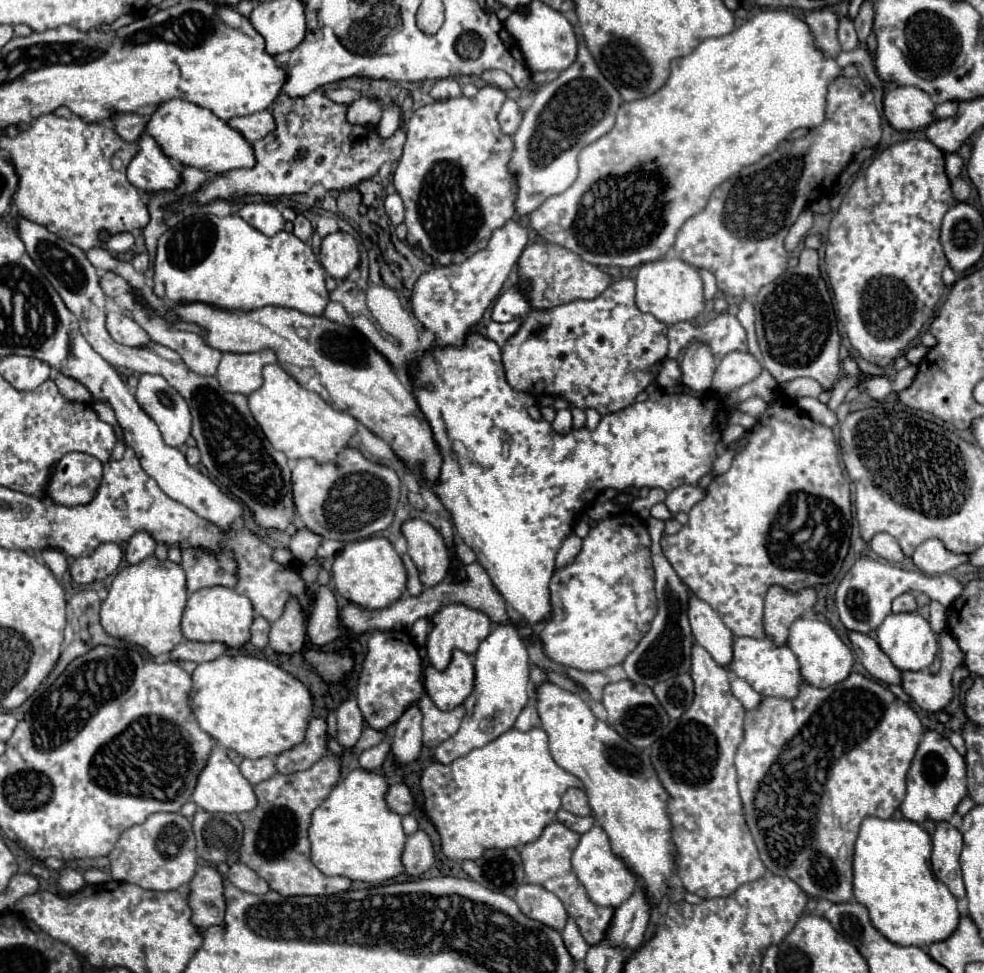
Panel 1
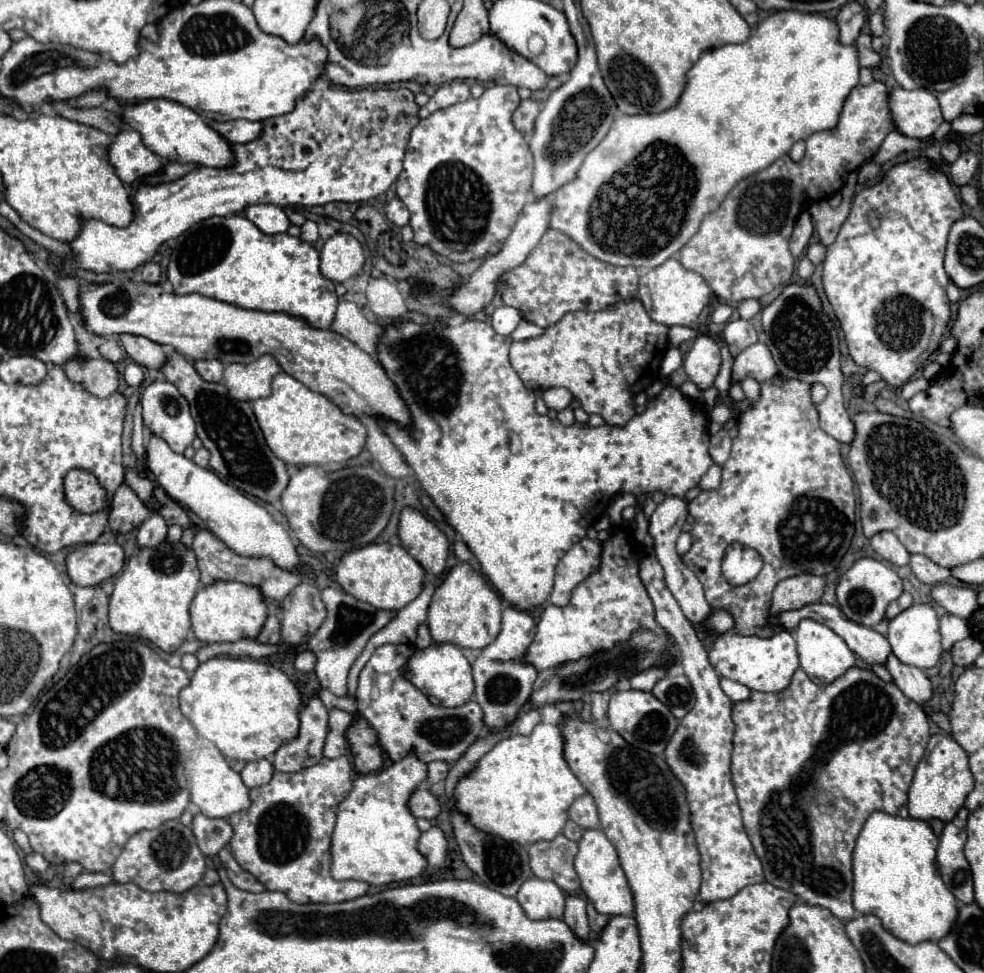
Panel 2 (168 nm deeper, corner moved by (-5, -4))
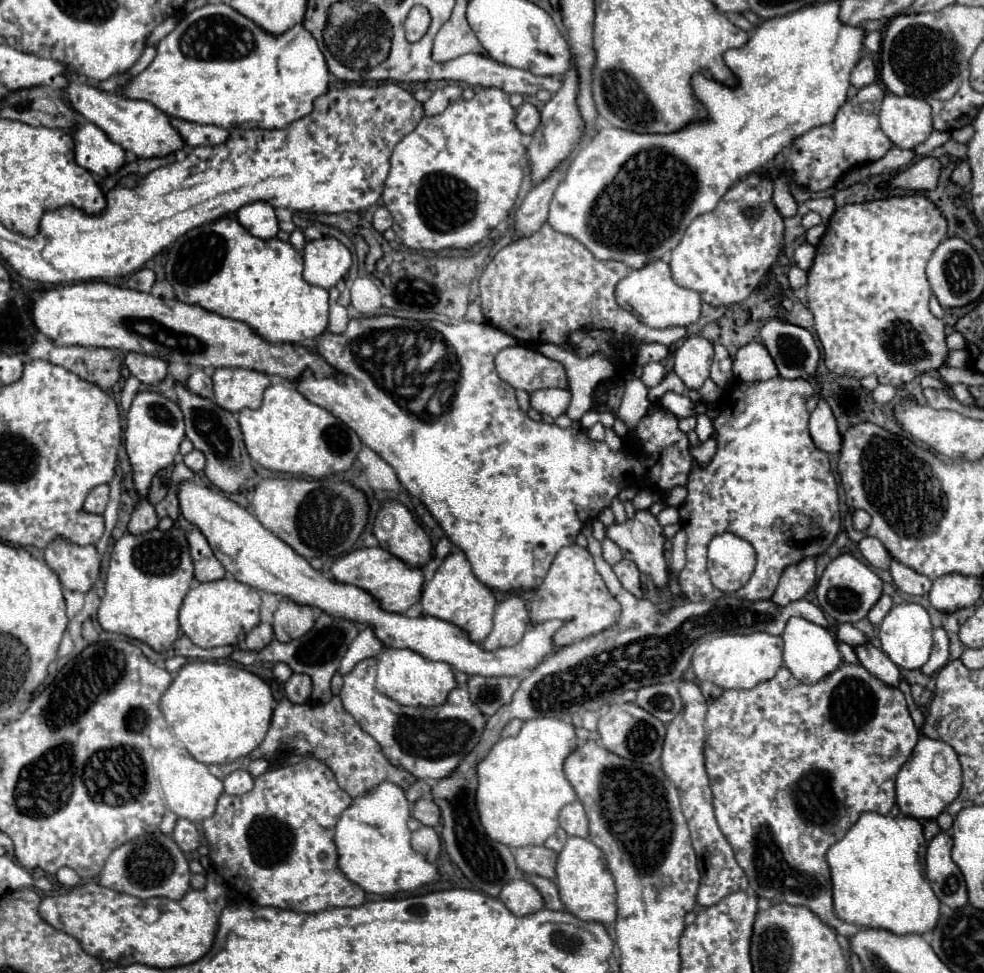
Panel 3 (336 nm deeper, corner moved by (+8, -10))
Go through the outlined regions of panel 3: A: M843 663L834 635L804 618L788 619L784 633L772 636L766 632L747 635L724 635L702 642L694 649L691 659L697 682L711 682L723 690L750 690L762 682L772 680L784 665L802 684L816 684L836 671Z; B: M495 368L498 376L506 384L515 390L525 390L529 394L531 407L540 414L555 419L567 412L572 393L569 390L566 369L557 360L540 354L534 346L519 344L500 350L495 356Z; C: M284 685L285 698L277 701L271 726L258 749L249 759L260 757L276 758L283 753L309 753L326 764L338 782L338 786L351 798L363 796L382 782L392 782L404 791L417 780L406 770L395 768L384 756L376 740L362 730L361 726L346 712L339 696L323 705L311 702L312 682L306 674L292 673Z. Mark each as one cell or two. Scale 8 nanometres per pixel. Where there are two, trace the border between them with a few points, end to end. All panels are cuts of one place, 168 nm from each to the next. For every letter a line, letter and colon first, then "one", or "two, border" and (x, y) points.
A: two, border (781, 636), (782, 650), (783, 664)
B: two, border (568, 389), (561, 387), (540, 388), (532, 391), (529, 395)
C: two, border (285, 698), (297, 704), (310, 702)

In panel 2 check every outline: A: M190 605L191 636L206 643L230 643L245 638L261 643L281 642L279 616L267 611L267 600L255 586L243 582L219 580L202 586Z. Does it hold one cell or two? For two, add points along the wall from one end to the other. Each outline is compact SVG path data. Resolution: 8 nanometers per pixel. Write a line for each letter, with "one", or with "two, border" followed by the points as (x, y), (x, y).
A: two, border (269, 612), (262, 626), (256, 639)

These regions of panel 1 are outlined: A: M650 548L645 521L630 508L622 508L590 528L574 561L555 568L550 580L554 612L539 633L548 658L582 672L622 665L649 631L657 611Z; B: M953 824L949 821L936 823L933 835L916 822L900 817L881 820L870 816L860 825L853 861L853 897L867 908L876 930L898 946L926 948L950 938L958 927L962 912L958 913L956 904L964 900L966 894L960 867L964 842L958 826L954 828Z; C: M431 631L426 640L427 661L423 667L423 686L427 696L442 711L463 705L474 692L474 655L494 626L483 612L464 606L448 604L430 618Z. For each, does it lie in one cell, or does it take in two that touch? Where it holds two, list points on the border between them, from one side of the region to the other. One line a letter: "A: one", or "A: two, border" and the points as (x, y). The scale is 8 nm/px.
A: one
B: two, border (931, 835), (930, 866), (932, 872), (959, 900)
C: two, border (473, 656), (456, 649), (442, 671), (426, 664)

